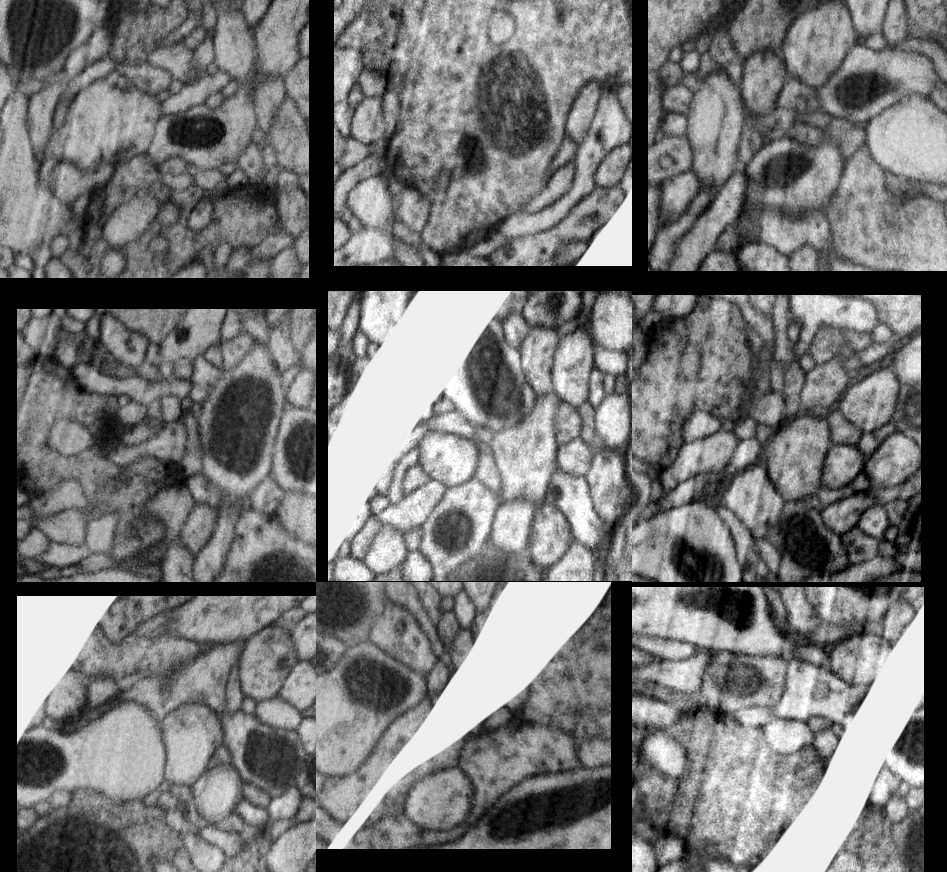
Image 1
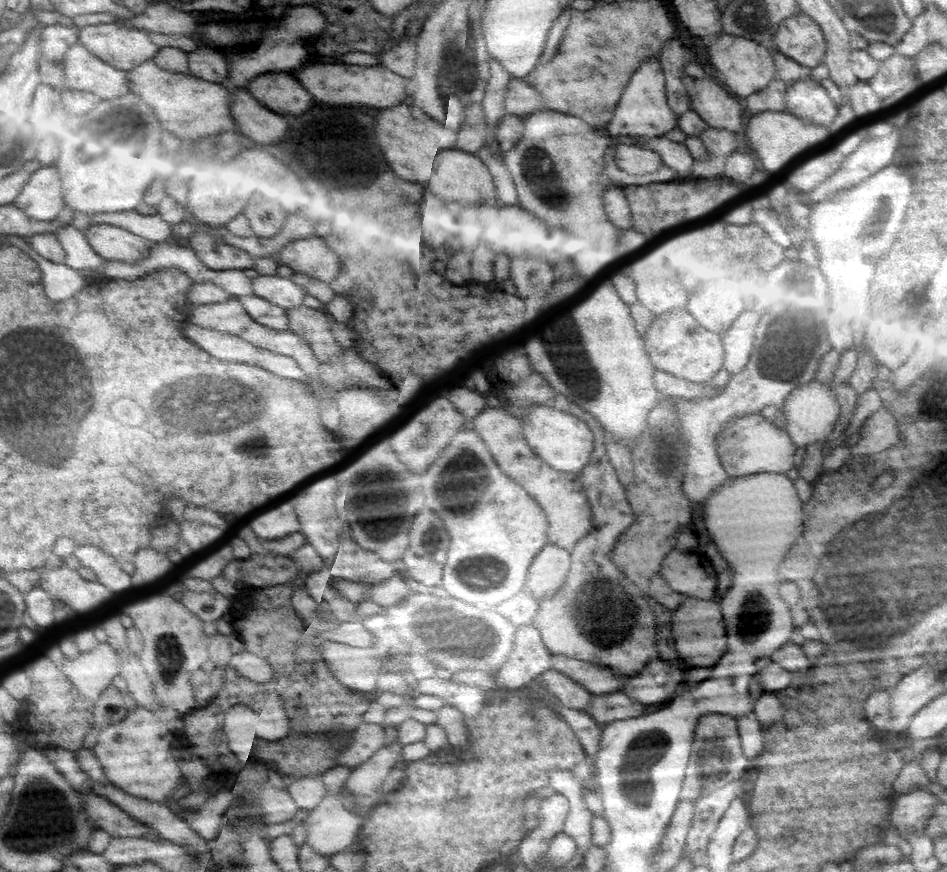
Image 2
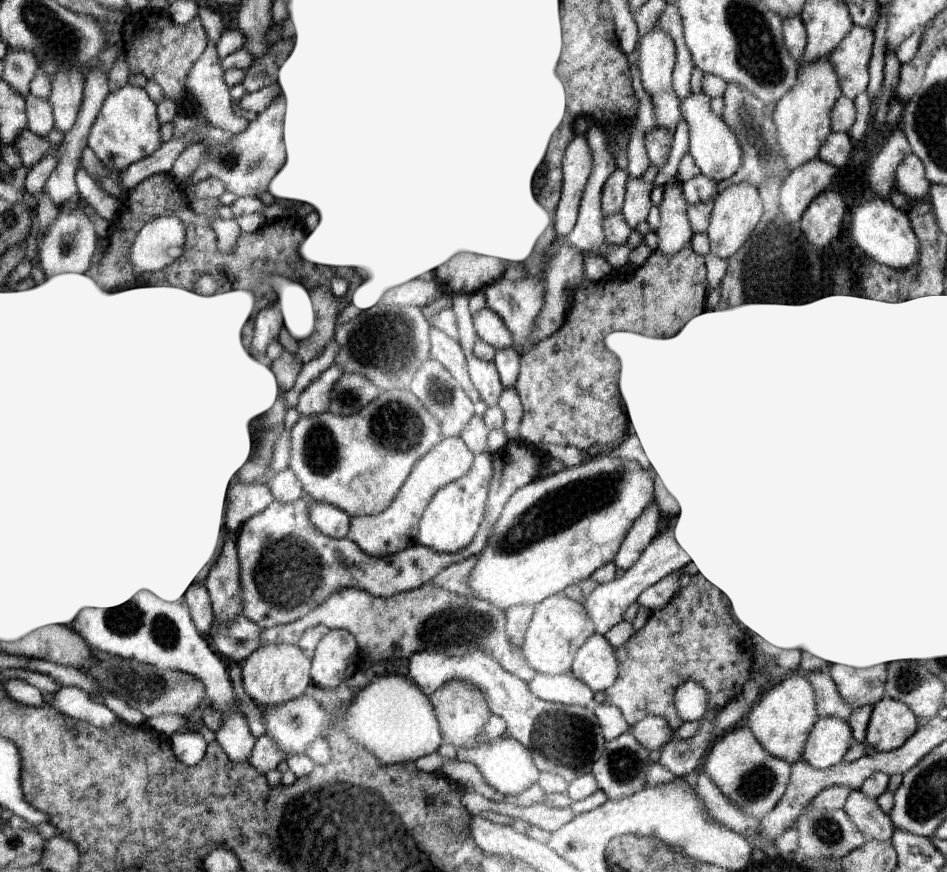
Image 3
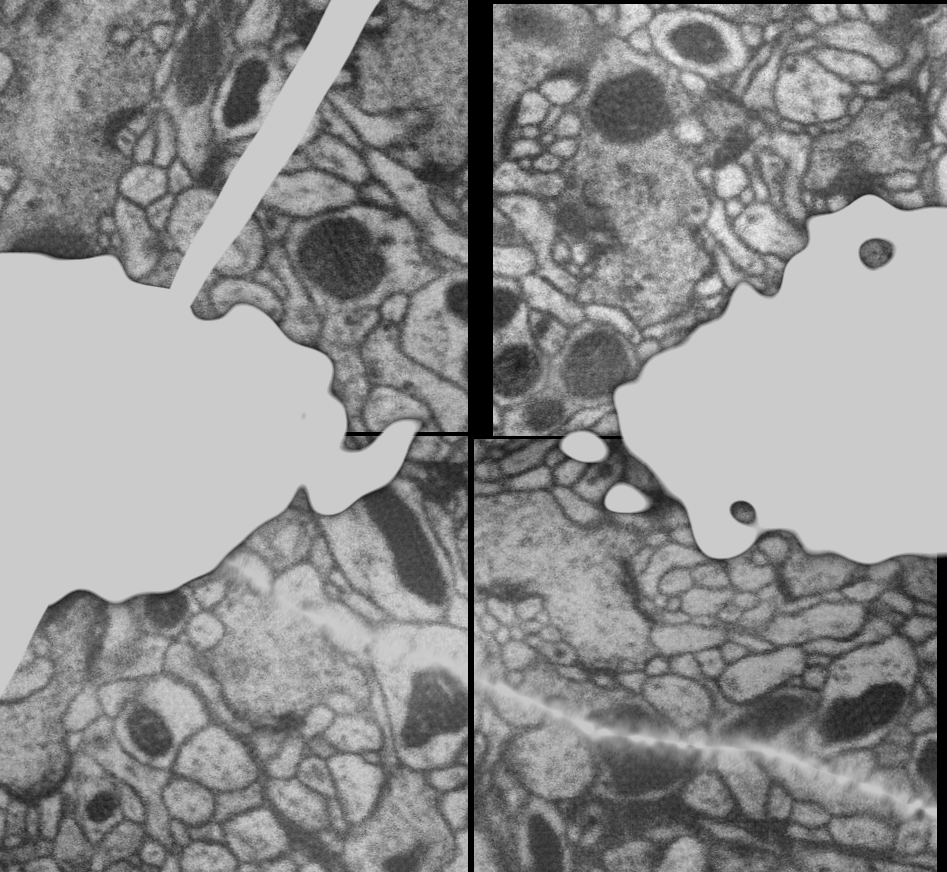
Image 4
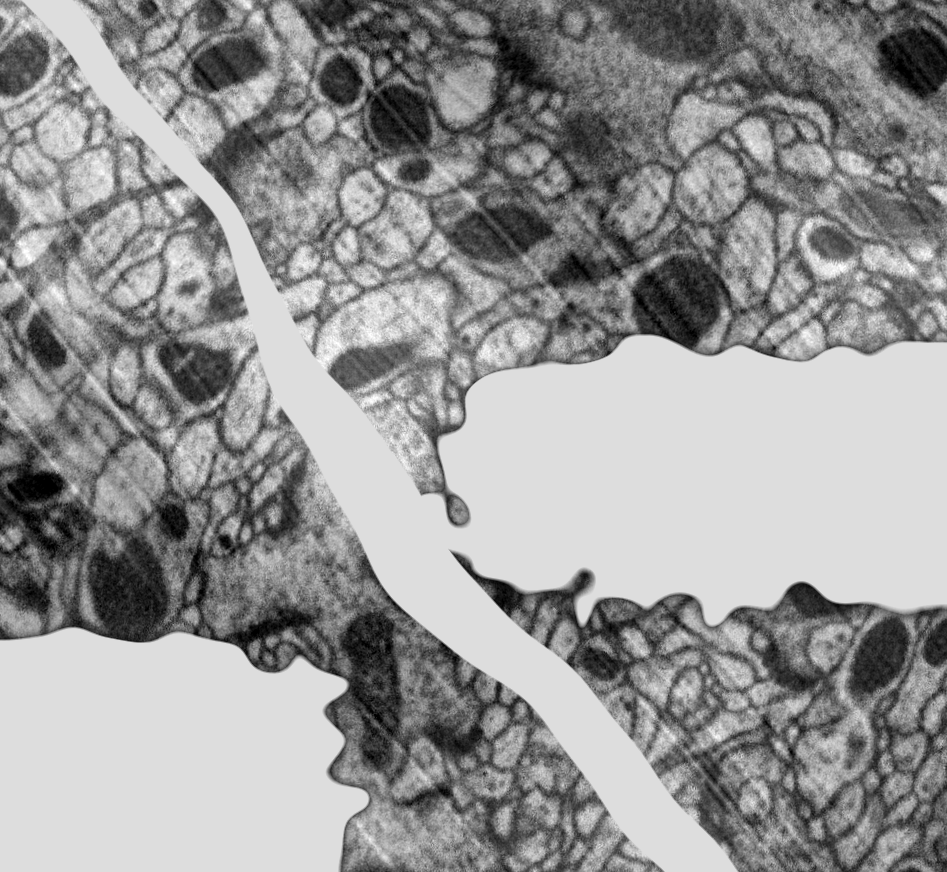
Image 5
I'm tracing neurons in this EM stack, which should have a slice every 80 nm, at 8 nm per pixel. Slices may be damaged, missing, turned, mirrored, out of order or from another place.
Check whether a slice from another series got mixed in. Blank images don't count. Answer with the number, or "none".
none

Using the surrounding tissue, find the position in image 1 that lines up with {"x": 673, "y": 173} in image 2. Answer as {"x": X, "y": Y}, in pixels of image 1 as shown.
{"x": 756, "y": 343}

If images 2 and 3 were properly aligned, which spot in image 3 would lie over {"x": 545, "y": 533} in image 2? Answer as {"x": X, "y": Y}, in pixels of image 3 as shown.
{"x": 358, "y": 512}

